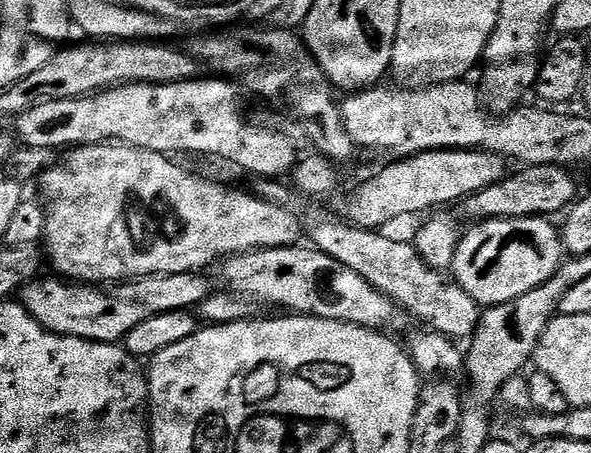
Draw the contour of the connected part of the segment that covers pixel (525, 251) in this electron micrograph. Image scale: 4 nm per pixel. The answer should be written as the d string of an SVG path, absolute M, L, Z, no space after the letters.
M527 216L526 218L514 218L513 220L481 220L471 225L472 229L465 231L461 235L458 242L458 250L454 254L454 262L450 269L450 275L456 281L458 286L462 286L462 290L466 290L466 294L470 294L470 298L474 298L474 302L484 308L493 308L496 304L505 304L514 298L522 298L522 294L526 294L530 290L534 290L538 286L542 286L552 275L560 268L566 259L564 244L560 241L560 228L552 225L551 219L543 216Z

